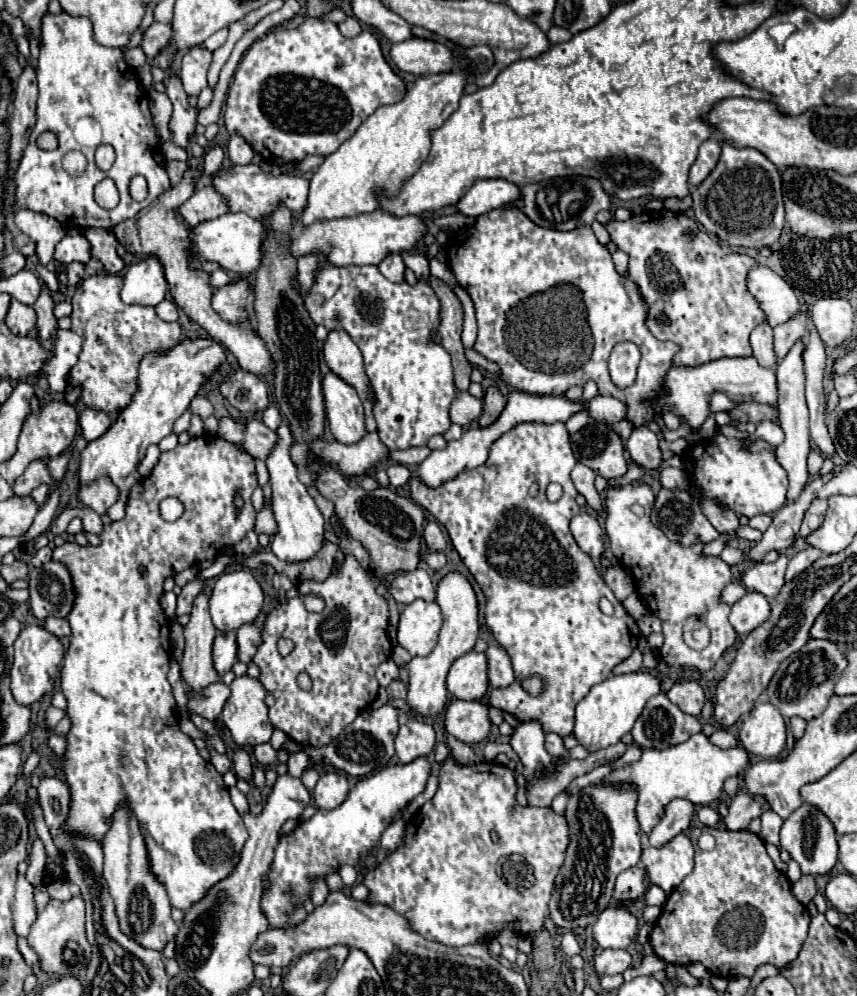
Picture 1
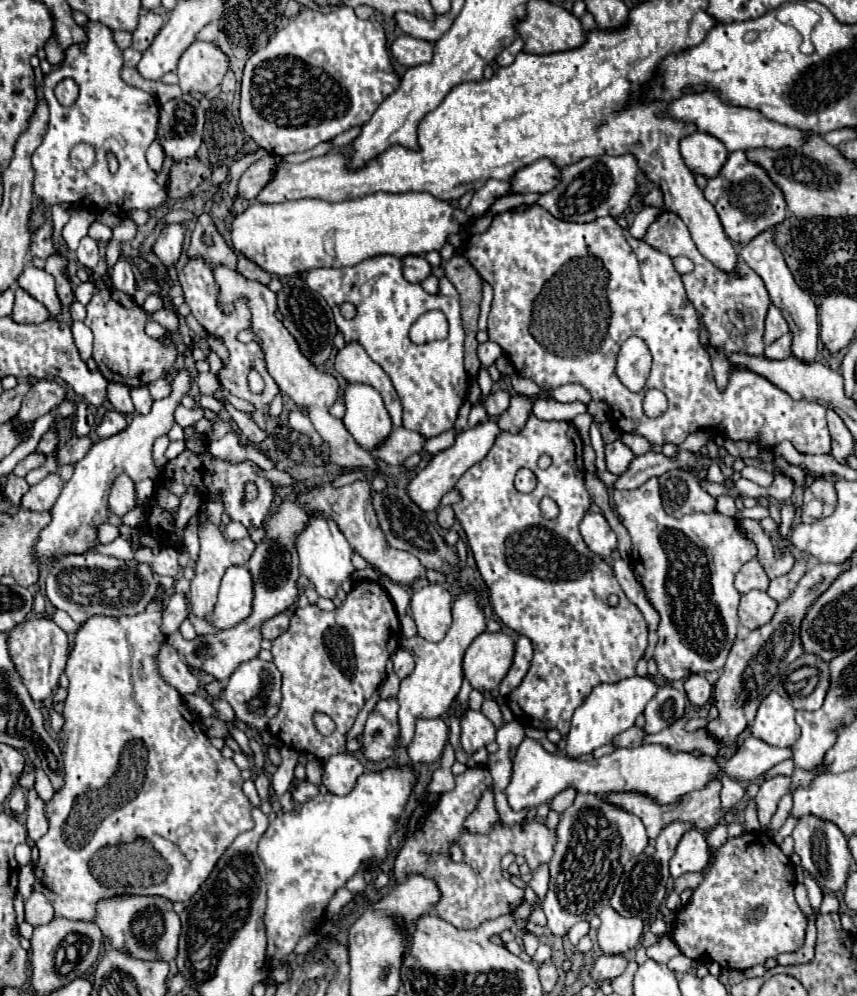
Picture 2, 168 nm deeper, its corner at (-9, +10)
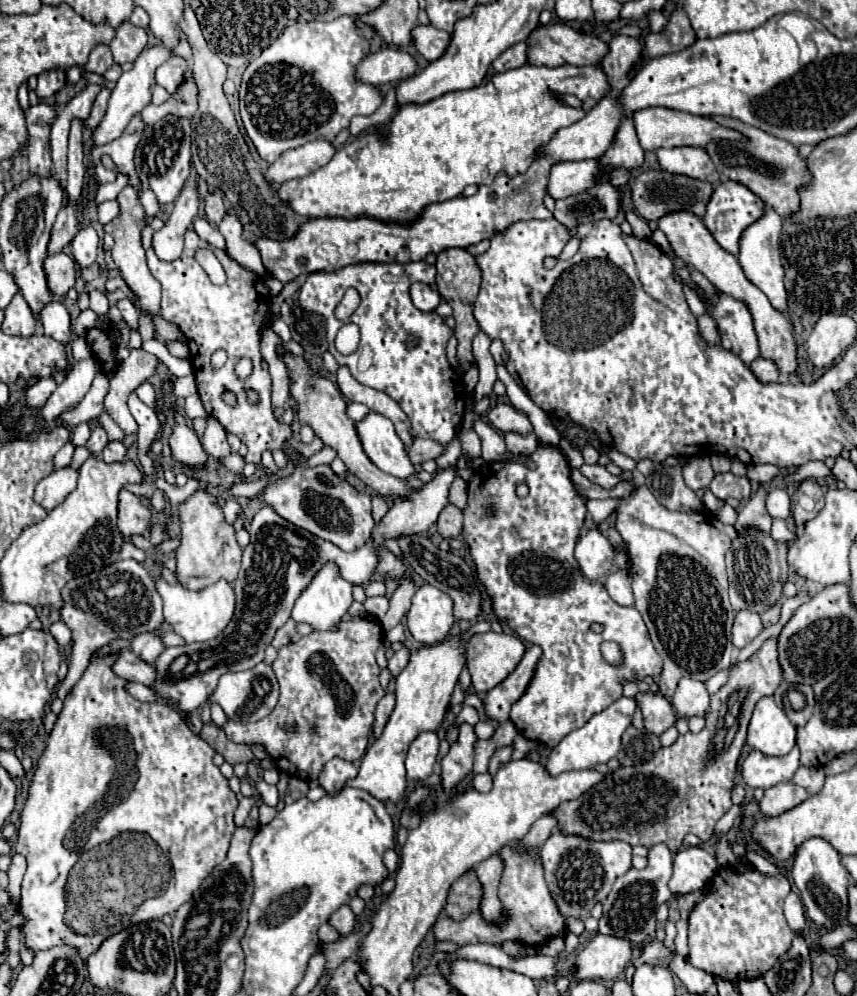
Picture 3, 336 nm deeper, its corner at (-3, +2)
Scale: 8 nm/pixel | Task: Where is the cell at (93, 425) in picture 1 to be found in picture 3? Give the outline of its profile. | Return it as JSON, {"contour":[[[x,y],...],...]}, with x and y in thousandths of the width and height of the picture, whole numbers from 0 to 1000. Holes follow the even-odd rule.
{"contour":[[[127,444],[127,446],[120,450],[118,460],[120,460],[120,464],[125,464],[125,466],[146,462],[146,460],[148,460],[148,450],[146,450],[144,444]]]}

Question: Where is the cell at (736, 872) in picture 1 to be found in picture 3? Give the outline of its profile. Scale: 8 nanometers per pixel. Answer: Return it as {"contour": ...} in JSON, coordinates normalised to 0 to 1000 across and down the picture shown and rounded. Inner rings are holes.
{"contour":[[[879,869],[839,871],[830,882],[823,904],[804,920],[806,968],[844,984],[886,982],[923,952],[925,938],[914,920],[914,904],[923,896],[916,880],[895,882]]]}

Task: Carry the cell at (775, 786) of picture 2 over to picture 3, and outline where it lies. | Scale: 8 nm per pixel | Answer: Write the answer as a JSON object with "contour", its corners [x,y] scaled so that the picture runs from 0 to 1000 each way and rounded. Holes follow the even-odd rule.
{"contour":[[[911,785],[893,793],[893,799],[888,803],[888,815],[893,819],[909,819],[928,809],[932,809],[937,803],[942,803],[942,793],[925,787],[925,785]]]}

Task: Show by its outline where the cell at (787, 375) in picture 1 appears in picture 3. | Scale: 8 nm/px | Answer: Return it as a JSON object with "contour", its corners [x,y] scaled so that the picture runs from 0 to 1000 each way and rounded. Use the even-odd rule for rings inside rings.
{"contour":[[[893,207],[890,217],[886,221],[881,221],[881,225],[874,225],[867,231],[860,261],[862,261],[869,277],[874,279],[874,283],[879,283],[883,289],[888,289],[893,293],[893,297],[897,299],[897,303],[907,311],[918,313],[918,295],[916,295],[916,287],[914,287],[916,273],[914,273],[914,267],[911,267],[911,255],[909,255],[911,225],[914,225],[914,219],[900,207]]]}

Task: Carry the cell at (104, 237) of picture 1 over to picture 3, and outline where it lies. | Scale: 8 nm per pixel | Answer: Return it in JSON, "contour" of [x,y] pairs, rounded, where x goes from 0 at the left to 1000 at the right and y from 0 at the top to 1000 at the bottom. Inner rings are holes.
{"contour":[[[146,299],[146,301],[139,301],[139,303],[137,303],[137,309],[141,311],[141,317],[144,317],[144,321],[148,323],[148,327],[151,327],[153,331],[160,331],[160,329],[162,329],[162,311],[158,309],[158,305]]]}

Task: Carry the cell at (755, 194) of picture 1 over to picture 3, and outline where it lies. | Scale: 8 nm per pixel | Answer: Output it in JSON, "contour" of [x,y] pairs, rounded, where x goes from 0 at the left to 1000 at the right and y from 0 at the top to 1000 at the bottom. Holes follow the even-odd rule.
{"contour":[[[844,183],[834,189],[827,205],[825,205],[825,215],[820,219],[820,225],[823,229],[830,233],[830,237],[834,239],[834,243],[848,251],[851,255],[860,257],[862,255],[862,239],[865,239],[865,233],[879,225],[886,217],[890,215],[890,203],[874,191],[869,189],[867,185],[860,185],[860,183]]]}

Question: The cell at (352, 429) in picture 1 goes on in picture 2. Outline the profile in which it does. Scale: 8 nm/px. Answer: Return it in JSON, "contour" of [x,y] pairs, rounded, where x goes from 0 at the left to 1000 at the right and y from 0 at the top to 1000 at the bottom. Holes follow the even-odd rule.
{"contour":[[[407,384],[403,388],[403,418],[400,426],[405,434],[426,452],[447,444],[459,426],[445,402],[445,396],[435,388]]]}

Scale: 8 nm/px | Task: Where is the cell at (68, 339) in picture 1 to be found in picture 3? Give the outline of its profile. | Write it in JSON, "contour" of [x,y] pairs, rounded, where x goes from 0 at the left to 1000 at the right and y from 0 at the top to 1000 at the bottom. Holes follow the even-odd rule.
{"contour":[[[88,339],[83,343],[83,353],[88,361],[97,361],[97,359],[106,359],[106,349],[102,349],[102,343],[95,339]]]}

